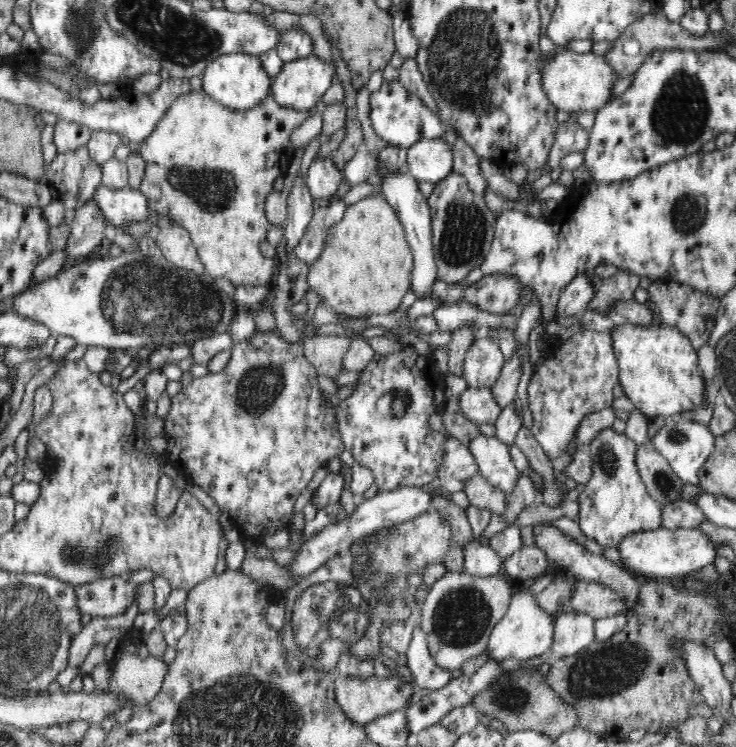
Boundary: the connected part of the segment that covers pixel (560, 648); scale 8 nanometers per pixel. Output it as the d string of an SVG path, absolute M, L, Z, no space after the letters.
M565 609L556 619L550 653L555 658L572 656L595 640L594 618Z

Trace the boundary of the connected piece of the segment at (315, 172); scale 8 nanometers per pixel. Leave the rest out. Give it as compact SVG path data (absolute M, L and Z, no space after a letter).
M331 154L323 159L316 157L310 164L306 180L314 204L333 198L342 179L343 173L334 164Z

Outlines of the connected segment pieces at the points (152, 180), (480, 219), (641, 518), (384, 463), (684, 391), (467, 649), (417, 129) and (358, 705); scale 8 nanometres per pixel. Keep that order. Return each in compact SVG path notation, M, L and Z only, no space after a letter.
M204 90L190 91L183 93L167 108L162 118L158 121L155 130L150 134L146 141L139 143L140 154L145 160L145 172L139 189L144 196L148 197L150 209L155 210L160 215L167 215L171 222L180 224L190 233L194 246L197 248L197 255L203 264L204 270L214 279L228 279L235 287L242 285L271 285L274 277L275 259L265 258L260 252L260 242L266 241L266 232L272 226L266 219L264 213L264 202L266 196L273 192L272 184L279 174L285 174L289 165L289 160L294 149L290 144L290 134L300 126L308 117L307 112L298 112L293 108L286 108L285 105L277 103L274 97L269 94L257 107L241 111L240 109L229 109L226 105L214 100L214 97L208 96Z
M456 172L439 180L427 201L430 205L437 278L449 285L458 284L468 273L478 268L486 253L490 252L496 217L484 202L483 196L475 193L468 181Z
M612 427L595 433L586 446L591 454L592 478L580 489L579 527L604 548L614 548L627 533L662 527L662 505L650 496L638 473L635 462L638 447L625 432L618 433Z
M404 348L404 350L400 350L398 354L388 354L388 356L376 354L376 356L371 358L371 362L363 370L364 372L360 373L360 378L356 380L356 392L354 392L350 398L340 401L335 409L336 419L338 419L337 429L343 443L345 444L345 449L352 452L356 463L370 468L370 471L374 476L375 483L378 485L379 492L391 491L398 489L399 487L422 487L425 484L432 483L436 480L436 470L440 470L438 469L438 466L442 464L442 443L445 441L445 438L448 437L444 432L434 432L428 424L430 414L432 414L438 406L444 406L445 378L438 378L438 376L440 376L440 372L438 370L438 366L436 366L436 360L432 352L431 354L424 354L424 356L420 354L420 356L418 356L418 354L414 354L414 348Z
M625 323L613 332L613 350L619 367L619 384L623 387L626 397L634 403L639 412L648 418L670 417L682 412L706 409L709 406L705 384L699 369L697 350L690 340L676 328L668 326L640 326Z
M447 571L428 589L426 599L421 604L422 620L420 620L421 629L428 639L428 650L438 666L449 671L460 669L464 662L487 650L488 639L494 625L504 618L509 609L512 588L504 580L503 574L482 578L464 572Z
M398 79L383 81L380 89L369 96L370 119L374 132L383 141L398 145L403 149L410 148L415 142L438 139L445 133L440 117L399 83Z
M373 674L370 678L347 678L339 675L333 687L335 702L352 722L362 726L395 710L406 708L406 702L416 689L411 684L405 686L401 677L381 678L379 680Z

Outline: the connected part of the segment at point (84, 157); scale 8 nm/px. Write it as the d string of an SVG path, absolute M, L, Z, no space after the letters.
M87 147L60 152L46 166L43 181L48 185L54 201L60 201L66 208L77 209L93 198L96 188L101 184L101 166L90 157Z

